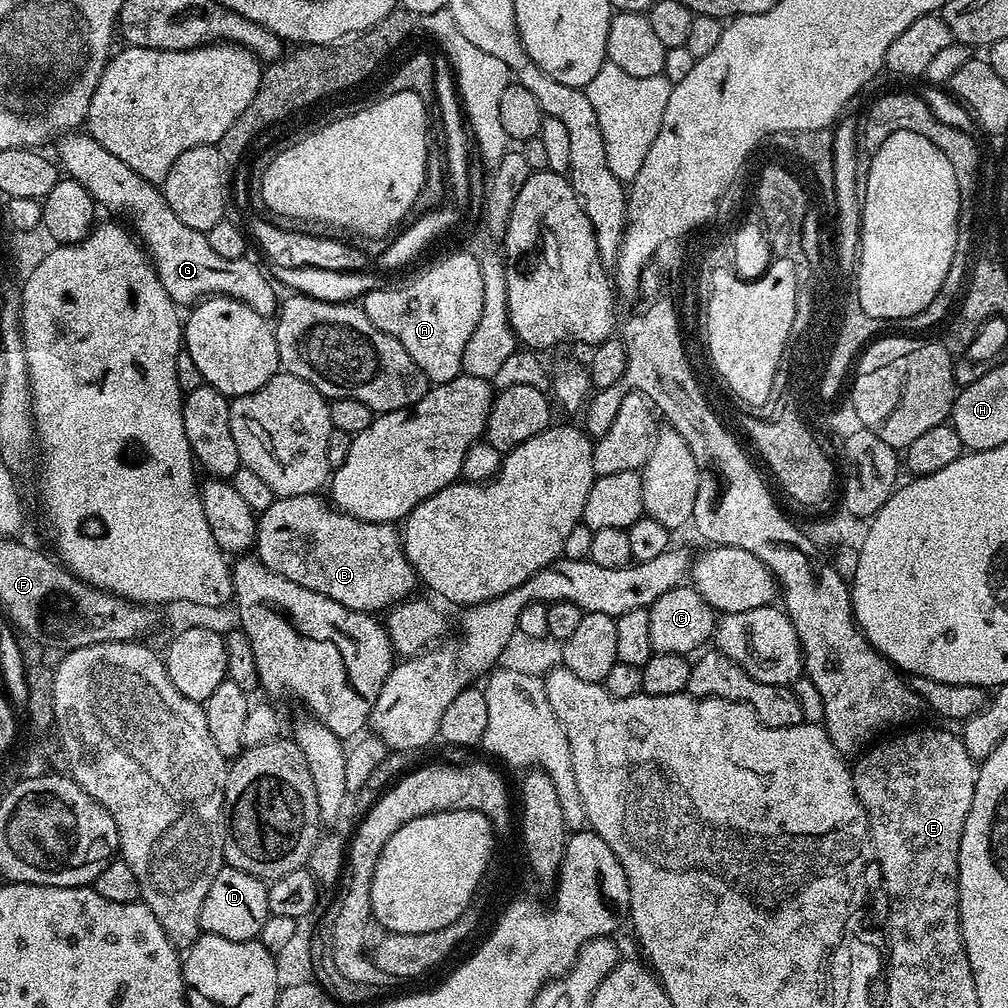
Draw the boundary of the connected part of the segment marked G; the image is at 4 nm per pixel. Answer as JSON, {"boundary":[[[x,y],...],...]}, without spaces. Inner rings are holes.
{"boundary":[[[77,130],[59,137],[55,141],[55,148],[59,167],[71,179],[77,180],[99,207],[101,204],[125,216],[120,218],[138,233],[138,239],[152,259],[162,286],[166,286],[166,294],[170,294],[177,306],[192,306],[210,296],[229,296],[250,306],[250,310],[265,318],[275,317],[278,295],[267,274],[258,265],[251,264],[251,259],[221,258],[210,246],[205,233],[186,226],[186,222],[182,222],[182,218],[170,210],[163,191],[157,185],[134,174],[134,170],[130,170],[130,166],[126,166],[126,162],[121,162],[115,154],[110,154],[102,142],[89,136],[87,131]]]}

